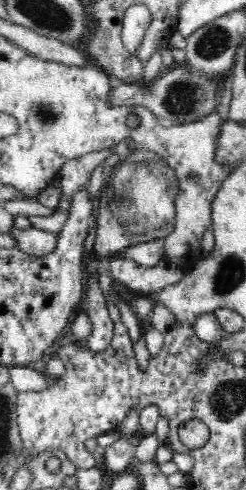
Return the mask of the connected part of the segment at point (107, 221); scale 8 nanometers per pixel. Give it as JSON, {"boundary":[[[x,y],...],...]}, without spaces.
{"boundary":[[[146,147],[133,148],[131,154],[120,154],[115,164],[114,179],[107,187],[95,210],[96,236],[93,249],[100,259],[121,255],[131,244],[161,239],[174,230],[175,196],[180,190],[180,179],[165,167],[165,160]]]}

